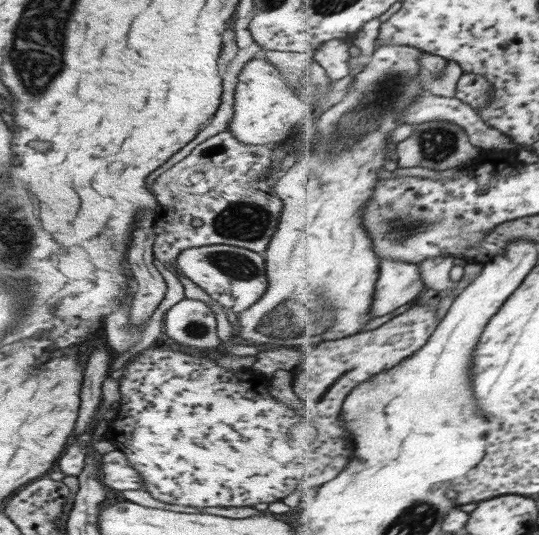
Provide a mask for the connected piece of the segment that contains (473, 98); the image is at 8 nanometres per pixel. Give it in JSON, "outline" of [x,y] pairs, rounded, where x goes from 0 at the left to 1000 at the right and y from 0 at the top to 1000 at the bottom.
{"outline":[[[859,135],[848,159],[846,183],[872,194],[881,206],[909,196],[918,183],[917,161],[894,142],[876,135]]]}

